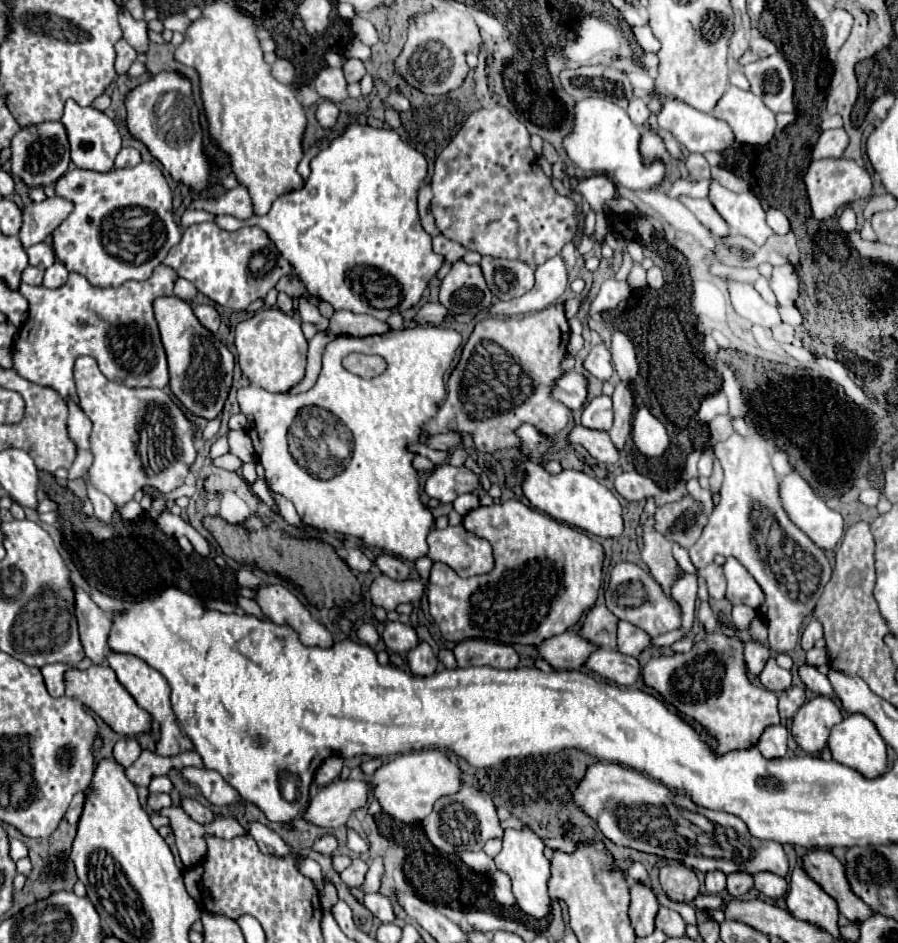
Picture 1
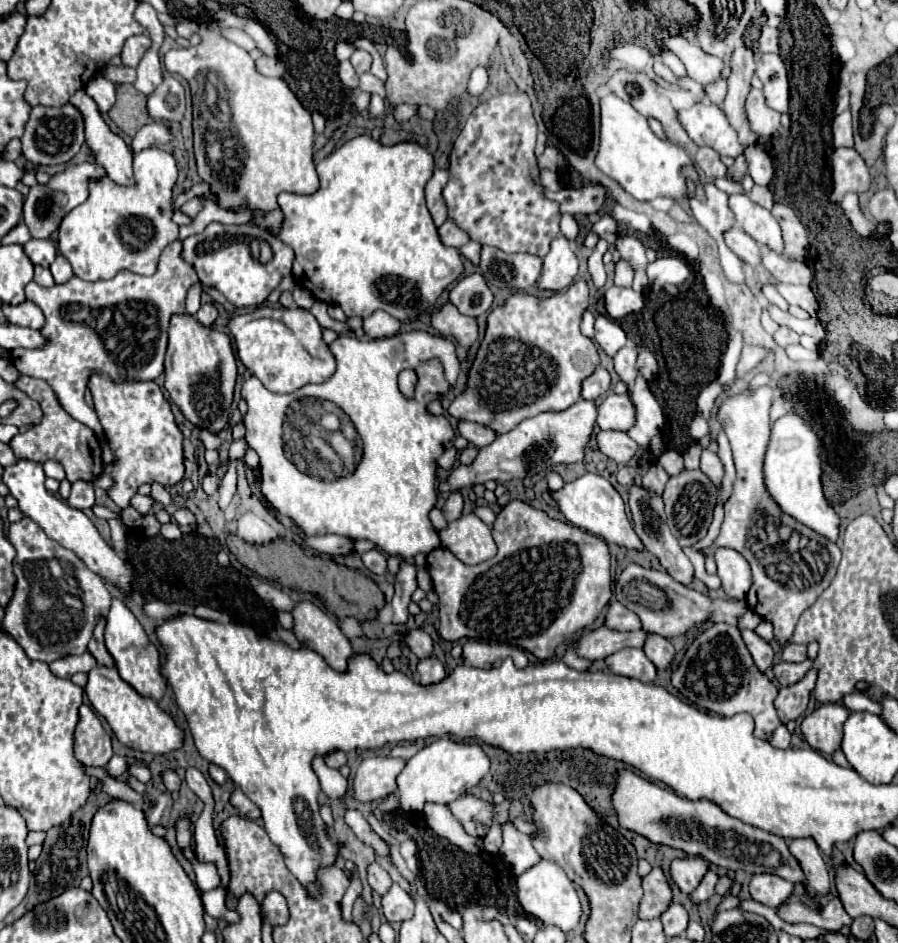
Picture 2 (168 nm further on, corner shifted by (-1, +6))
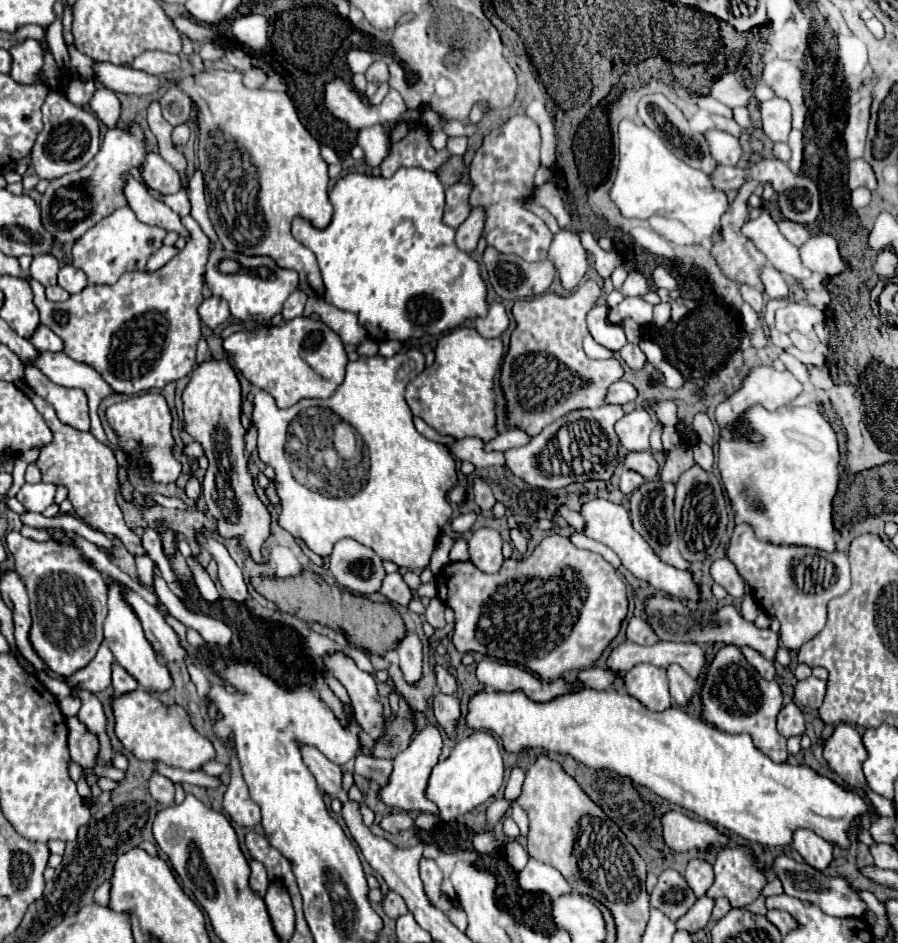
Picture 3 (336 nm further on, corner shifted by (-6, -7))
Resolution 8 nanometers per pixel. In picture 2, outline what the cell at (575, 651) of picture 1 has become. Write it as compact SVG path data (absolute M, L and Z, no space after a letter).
M600 627L582 637L582 641L576 647L576 653L586 659L606 659L608 655L624 649L624 647L644 647L644 641L650 633L648 631L634 631L634 633L622 633L614 631L610 627Z

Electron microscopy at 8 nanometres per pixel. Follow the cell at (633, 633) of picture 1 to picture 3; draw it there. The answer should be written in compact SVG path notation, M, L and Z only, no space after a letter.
M671 664L665 668L667 680L669 680L669 692L675 704L685 706L697 692L699 692L699 682L691 678L679 664Z

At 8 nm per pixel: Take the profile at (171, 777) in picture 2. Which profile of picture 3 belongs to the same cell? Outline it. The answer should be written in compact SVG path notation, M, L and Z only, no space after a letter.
M153 774L149 778L149 792L163 806L173 806L175 804L175 784L161 774Z

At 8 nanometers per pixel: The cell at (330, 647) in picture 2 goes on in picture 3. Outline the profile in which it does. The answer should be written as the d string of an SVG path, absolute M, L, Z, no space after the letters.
M333 652L321 656L323 666L331 672L347 690L355 716L361 728L371 736L379 738L383 732L383 706L379 704L375 678L369 672L357 668L357 664L343 652Z

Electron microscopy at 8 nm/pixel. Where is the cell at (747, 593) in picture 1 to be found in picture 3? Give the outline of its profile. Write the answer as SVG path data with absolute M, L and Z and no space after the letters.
M719 558L711 564L711 576L717 584L721 584L729 596L733 598L743 598L745 594L745 582L735 568L735 564L729 558Z

